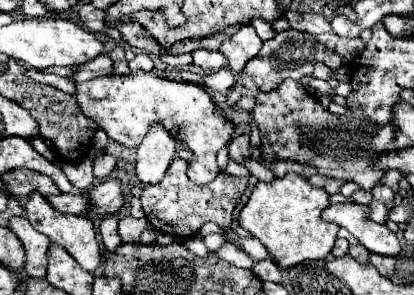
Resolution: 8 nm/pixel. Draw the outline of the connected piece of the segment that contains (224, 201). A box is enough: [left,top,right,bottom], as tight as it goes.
[142,158,248,238]

